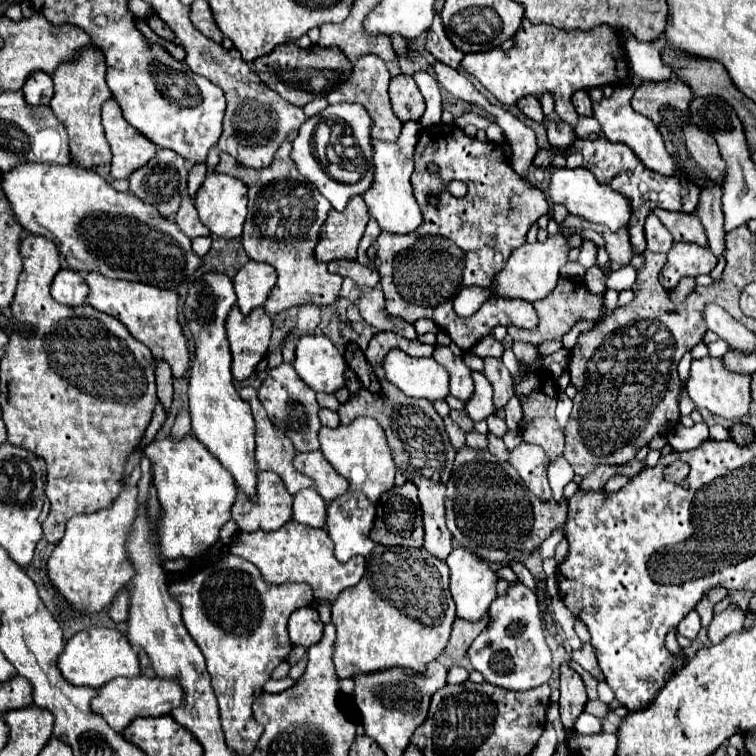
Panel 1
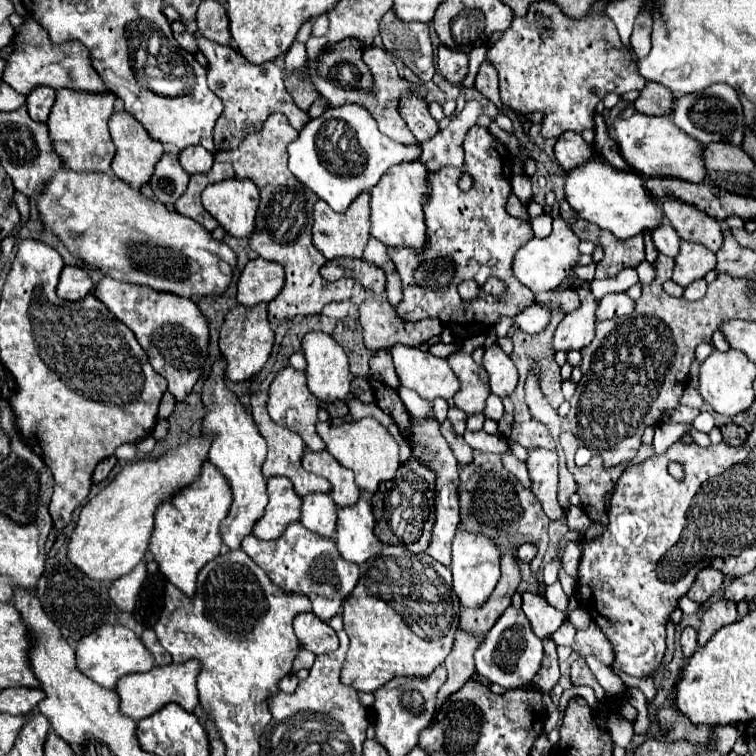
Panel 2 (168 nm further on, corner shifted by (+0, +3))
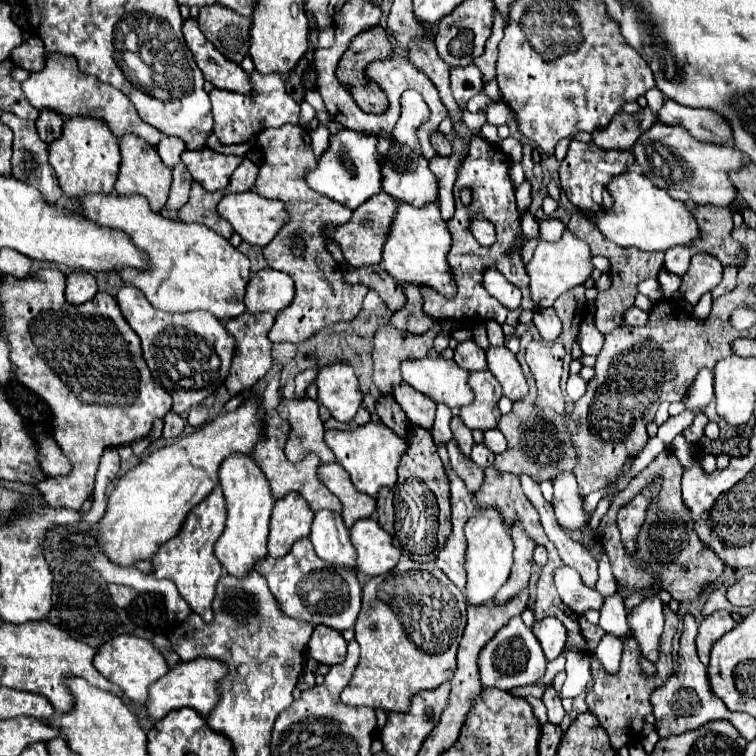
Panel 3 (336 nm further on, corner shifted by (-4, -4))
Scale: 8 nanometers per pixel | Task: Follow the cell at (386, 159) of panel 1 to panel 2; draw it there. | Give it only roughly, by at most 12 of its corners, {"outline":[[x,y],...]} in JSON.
{"outline":[[399,163],[371,189],[371,235],[425,251],[429,171]]}

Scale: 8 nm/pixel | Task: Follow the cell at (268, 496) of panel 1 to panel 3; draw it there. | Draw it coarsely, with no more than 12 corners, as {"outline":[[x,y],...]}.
{"outline":[[297,492],[275,500],[269,556],[309,534],[313,510]]}

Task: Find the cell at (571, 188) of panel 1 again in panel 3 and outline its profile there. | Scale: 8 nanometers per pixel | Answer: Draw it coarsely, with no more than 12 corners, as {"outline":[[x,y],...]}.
{"outline":[[637,172],[613,176],[593,214],[619,246],[665,252],[699,228],[687,206]]}

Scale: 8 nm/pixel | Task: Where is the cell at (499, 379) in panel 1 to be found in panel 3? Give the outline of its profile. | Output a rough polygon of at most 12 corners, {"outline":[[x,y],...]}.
{"outline":[[487,350],[487,368],[509,400],[525,398],[529,388],[513,352]]}

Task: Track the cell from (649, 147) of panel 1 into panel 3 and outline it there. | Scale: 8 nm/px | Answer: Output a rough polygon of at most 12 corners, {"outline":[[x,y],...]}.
{"outline":[[655,122],[631,152],[677,200],[729,206],[731,146]]}

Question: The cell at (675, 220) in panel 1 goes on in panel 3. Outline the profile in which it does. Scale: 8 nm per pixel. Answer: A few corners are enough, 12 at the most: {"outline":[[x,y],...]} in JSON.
{"outline":[[695,206],[693,248],[723,266],[739,266],[743,248],[731,238],[729,210]]}

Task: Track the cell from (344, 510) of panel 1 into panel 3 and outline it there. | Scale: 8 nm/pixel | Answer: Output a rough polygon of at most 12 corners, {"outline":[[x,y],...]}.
{"outline":[[375,518],[353,524],[357,572],[393,570],[401,552]]}

